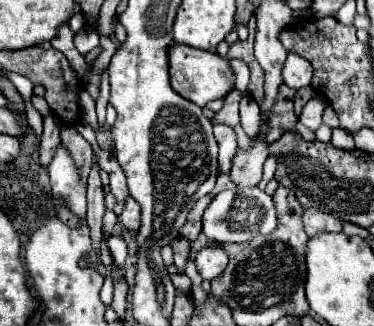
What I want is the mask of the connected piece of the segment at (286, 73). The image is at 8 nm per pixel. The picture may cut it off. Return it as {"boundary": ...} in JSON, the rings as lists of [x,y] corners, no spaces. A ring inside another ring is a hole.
{"boundary":[[[289,53],[287,61],[285,61],[285,67],[283,67],[283,83],[287,87],[301,89],[301,87],[311,85],[311,77],[313,77],[311,63],[297,53]]]}

